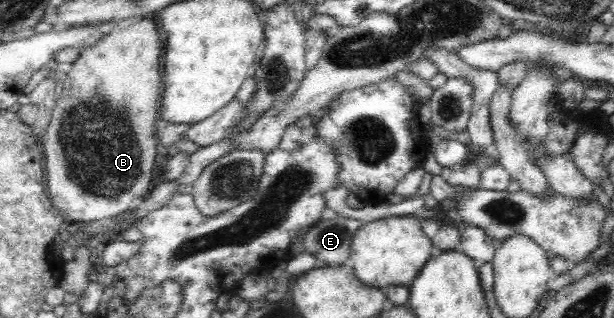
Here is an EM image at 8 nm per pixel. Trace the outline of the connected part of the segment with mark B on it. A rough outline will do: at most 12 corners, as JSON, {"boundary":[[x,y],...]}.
{"boundary":[[155,20],[83,49],[45,136],[69,223],[153,186]]}

